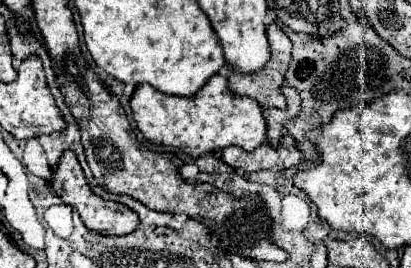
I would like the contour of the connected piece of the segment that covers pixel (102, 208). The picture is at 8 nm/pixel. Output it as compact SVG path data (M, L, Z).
M71 151L63 153L63 157L61 157L61 161L59 161L59 165L57 165L55 173L53 173L51 187L53 187L53 191L61 197L63 203L67 203L69 207L73 207L73 209L81 215L85 227L91 229L91 231L95 231L95 233L101 233L101 235L127 235L127 233L131 233L131 231L137 227L137 223L139 223L139 217L137 217L131 209L127 209L125 205L121 205L121 203L117 203L117 201L105 201L105 199L97 197L97 195L89 189L87 179L85 179L85 175L83 175L83 169L81 169L75 153L71 153Z

